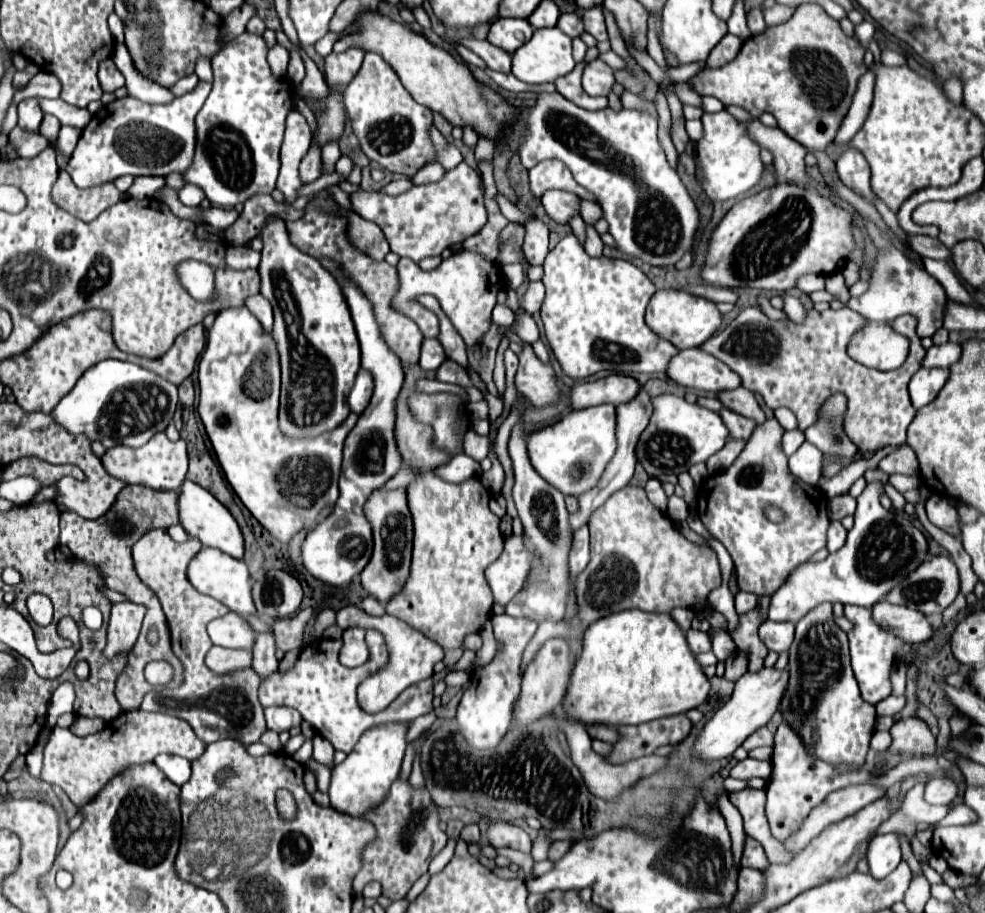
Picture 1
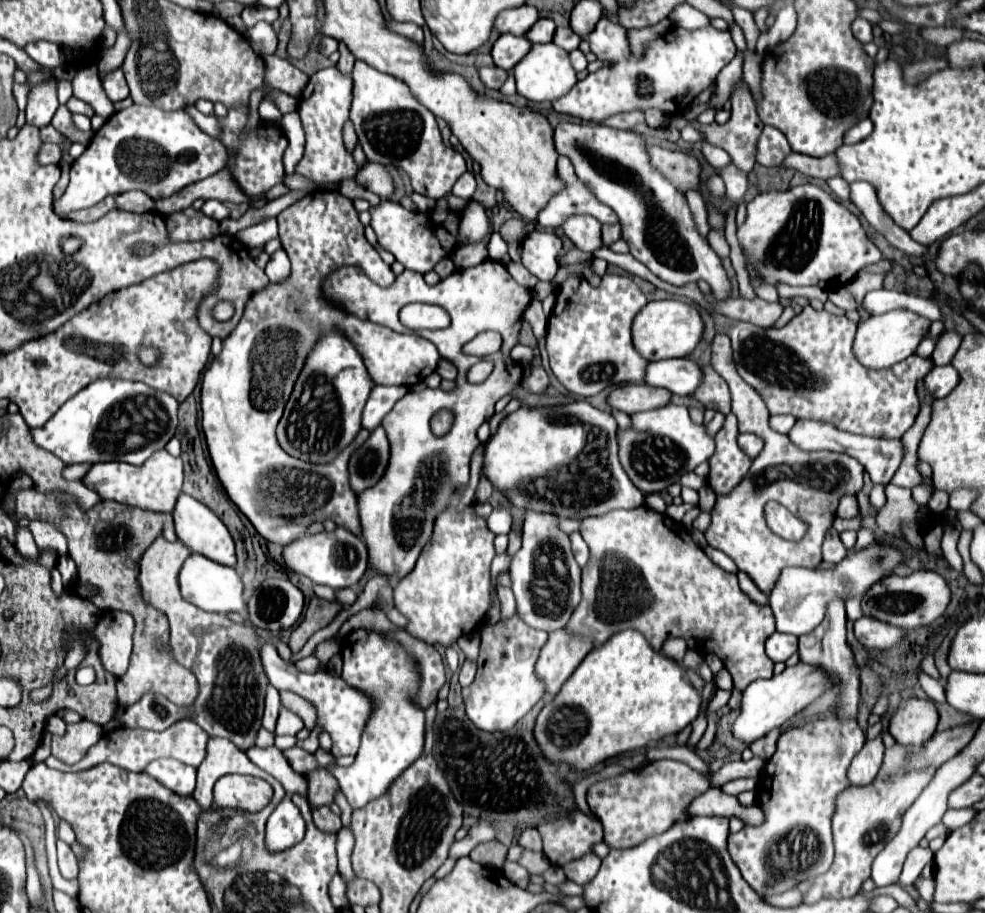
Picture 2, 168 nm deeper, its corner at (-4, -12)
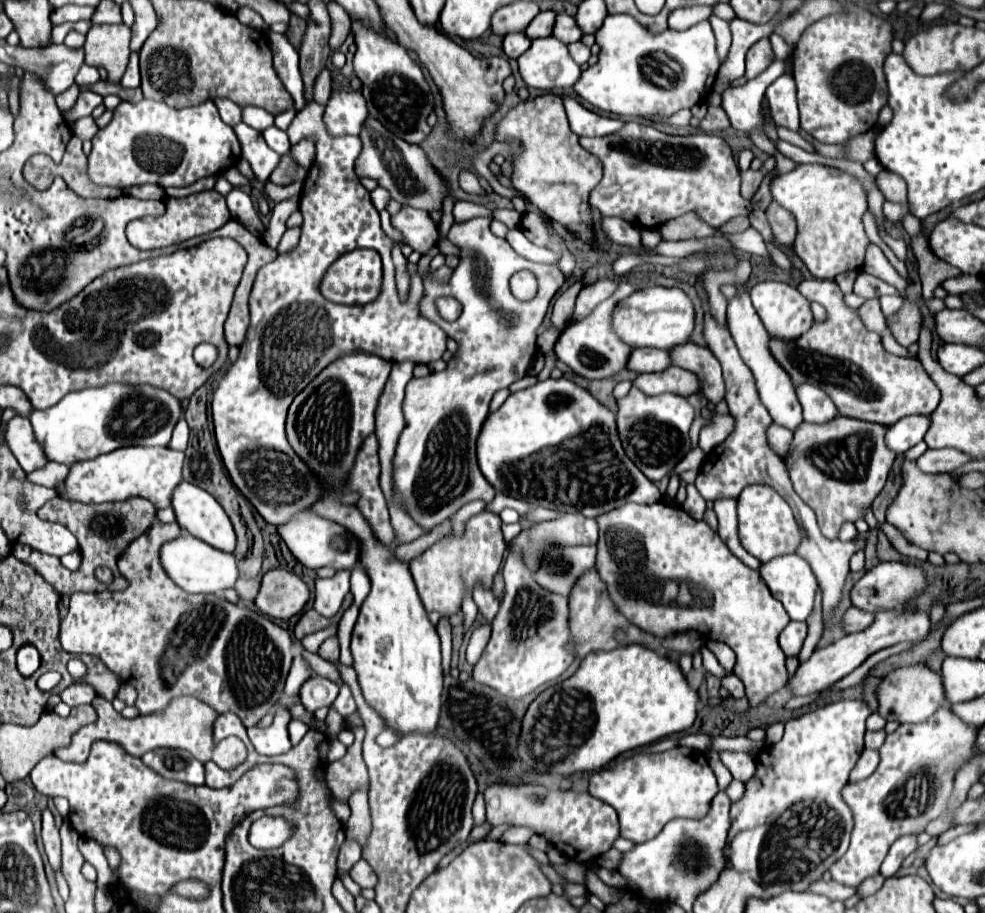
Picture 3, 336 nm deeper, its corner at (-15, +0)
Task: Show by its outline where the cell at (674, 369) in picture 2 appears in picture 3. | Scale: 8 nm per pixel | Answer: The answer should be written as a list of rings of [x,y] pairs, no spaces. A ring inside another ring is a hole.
[[[632,349],[626,369],[634,371],[634,373],[654,373],[654,371],[662,371],[670,367],[670,355],[668,351],[660,351],[660,349]]]

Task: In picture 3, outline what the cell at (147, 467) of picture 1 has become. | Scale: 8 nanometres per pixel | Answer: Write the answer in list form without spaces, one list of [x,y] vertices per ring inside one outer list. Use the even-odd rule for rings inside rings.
[[[124,447],[108,455],[100,455],[88,461],[78,461],[70,467],[64,489],[60,497],[66,501],[80,503],[108,503],[108,501],[126,501],[130,497],[144,497],[156,509],[170,507],[170,497],[174,487],[182,481],[182,463],[184,453],[170,447]]]

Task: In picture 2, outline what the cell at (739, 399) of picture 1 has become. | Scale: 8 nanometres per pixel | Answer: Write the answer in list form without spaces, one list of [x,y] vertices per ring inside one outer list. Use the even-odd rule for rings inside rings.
[[[709,365],[705,367],[705,385],[701,385],[701,389],[697,389],[697,393],[693,397],[697,401],[701,401],[705,405],[705,409],[715,409],[715,411],[721,411],[723,415],[731,413],[729,387]]]

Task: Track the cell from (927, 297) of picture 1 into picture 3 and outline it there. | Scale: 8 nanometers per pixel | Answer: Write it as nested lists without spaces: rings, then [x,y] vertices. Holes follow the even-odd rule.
[[[904,299],[904,307],[892,317],[892,321],[888,325],[890,325],[890,331],[896,337],[896,341],[902,347],[910,347],[912,343],[918,341],[920,321],[922,321],[922,315],[920,315],[918,305],[912,303],[910,299]]]

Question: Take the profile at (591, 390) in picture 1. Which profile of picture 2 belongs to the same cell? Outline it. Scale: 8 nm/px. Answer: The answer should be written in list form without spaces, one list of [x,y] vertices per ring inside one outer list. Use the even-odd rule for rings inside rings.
[[[623,385],[609,393],[607,403],[611,409],[623,411],[627,415],[657,409],[661,405],[669,403],[671,393],[667,389],[657,389],[649,385]]]

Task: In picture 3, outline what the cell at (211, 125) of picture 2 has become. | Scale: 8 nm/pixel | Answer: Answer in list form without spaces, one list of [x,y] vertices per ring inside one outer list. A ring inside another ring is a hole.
[[[244,123],[236,125],[234,131],[236,131],[236,135],[240,139],[240,145],[242,145],[242,157],[250,161],[254,175],[260,181],[266,181],[268,175],[272,173],[272,167],[278,165],[280,155],[266,145],[260,131],[256,131],[256,129],[252,129]]]

